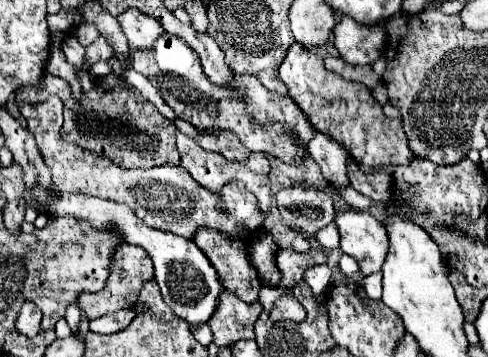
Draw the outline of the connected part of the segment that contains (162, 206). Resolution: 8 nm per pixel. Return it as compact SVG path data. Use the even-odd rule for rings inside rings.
M50 96L46 102L38 104L20 104L20 112L28 120L28 132L32 132L42 160L52 172L52 190L82 192L124 202L146 226L172 232L188 240L192 240L200 228L214 228L240 240L248 240L252 232L262 228L264 212L260 210L256 196L236 180L226 182L220 192L210 192L208 188L200 186L182 166L164 164L150 170L126 170L94 152L60 142L58 132L62 128L62 108L64 104L58 96ZM238 224L244 224L244 232L238 230Z

